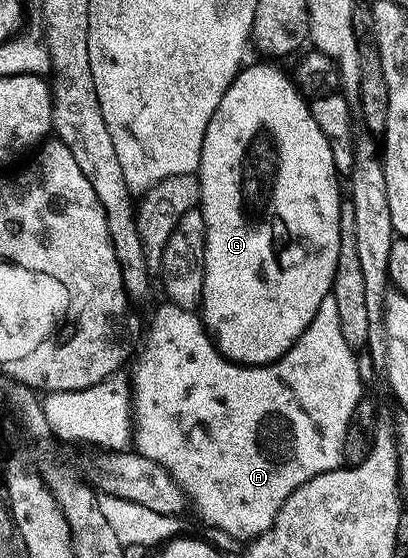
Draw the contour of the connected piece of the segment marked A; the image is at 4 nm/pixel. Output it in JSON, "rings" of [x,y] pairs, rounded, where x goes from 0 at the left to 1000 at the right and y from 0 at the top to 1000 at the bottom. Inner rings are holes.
{"rings":[[[819,532],[799,536],[767,575],[767,582],[728,611],[706,636],[686,643],[681,651],[662,651],[657,658],[596,658],[588,651],[571,651],[554,643],[527,618],[527,609],[507,597],[507,586],[495,570],[475,557],[456,557],[434,547],[402,541],[400,550],[380,557],[380,573],[370,579],[370,595],[358,595],[355,620],[338,638],[331,658],[331,679],[326,672],[326,801],[333,810],[363,821],[365,826],[390,830],[449,875],[466,907],[488,914],[488,923],[517,944],[549,952],[566,966],[605,966],[623,970],[637,959],[650,957],[679,934],[699,898],[738,876],[757,862],[775,858],[779,851],[809,851],[828,846],[843,835],[841,806],[846,805],[846,783],[860,760],[860,749],[870,746],[875,726],[895,713],[895,699],[877,668],[873,631],[846,611],[846,595],[836,590],[836,554],[826,554],[826,539]]]}

